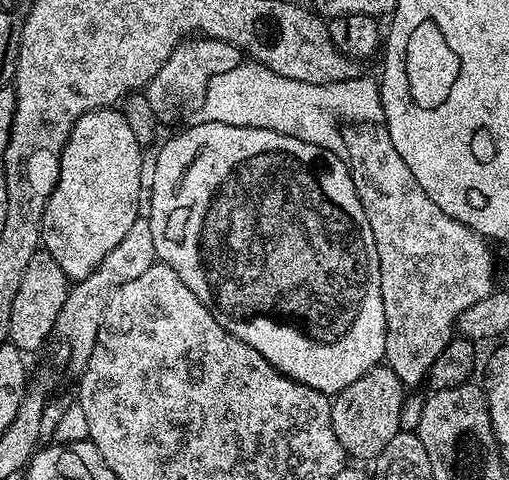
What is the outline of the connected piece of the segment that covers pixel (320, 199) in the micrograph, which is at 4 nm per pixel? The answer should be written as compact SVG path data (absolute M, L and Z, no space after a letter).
M180 135L180 142L175 142L169 137L165 146L156 154L156 167L152 170L152 214L150 221L154 228L154 242L156 257L164 262L202 300L202 304L238 340L250 344L254 352L258 352L278 372L282 372L295 382L306 384L318 392L335 396L344 390L358 376L370 372L370 368L381 365L384 362L384 349L386 348L386 308L382 304L382 292L380 291L380 271L378 254L373 247L374 232L370 232L370 224L366 220L366 212L358 200L358 192L354 188L352 174L348 171L347 161L341 155L324 150L320 146L316 150L300 150L304 158L288 158L288 154L264 154L264 158L252 158L248 166L240 166L224 186L220 186L220 198L216 202L208 202L208 218L200 214L196 222L188 222L184 218L184 206L180 206L180 214L176 214L176 194L180 187L180 176L184 167L184 137Z

